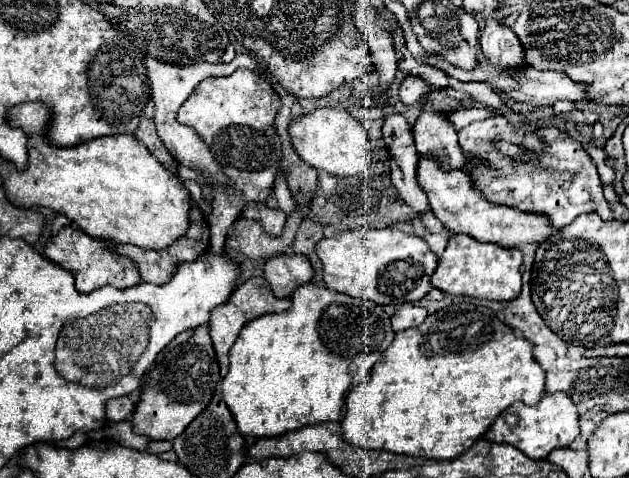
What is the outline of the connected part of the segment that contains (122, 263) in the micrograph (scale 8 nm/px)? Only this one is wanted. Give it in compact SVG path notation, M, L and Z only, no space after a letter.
M64 226L58 236L50 238L44 246L44 254L60 264L62 268L68 268L74 278L76 278L76 290L78 292L92 292L96 288L102 288L106 284L114 286L114 288L130 288L136 286L142 278L140 278L140 270L136 266L136 262L128 256L120 256L118 252L114 252L106 240L98 240L98 238L90 238L88 234L80 232L74 226Z

